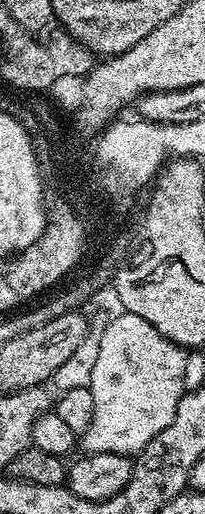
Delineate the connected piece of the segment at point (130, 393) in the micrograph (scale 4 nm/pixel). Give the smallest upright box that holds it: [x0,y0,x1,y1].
[81,313,187,457]

